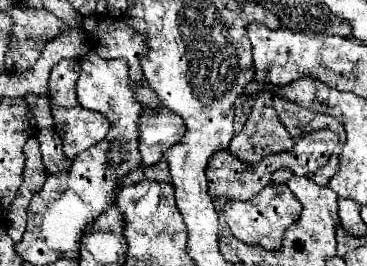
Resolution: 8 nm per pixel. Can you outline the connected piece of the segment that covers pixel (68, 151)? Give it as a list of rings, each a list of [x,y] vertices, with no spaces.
[[[60,60],[52,68],[50,80],[48,80],[50,106],[52,106],[52,114],[54,114],[54,128],[60,134],[62,144],[64,144],[64,154],[70,160],[94,144],[102,142],[102,138],[106,138],[106,134],[110,130],[110,122],[106,120],[104,114],[80,106],[80,102],[76,98],[76,90],[74,90],[78,74],[80,74],[80,62],[78,60]]]

